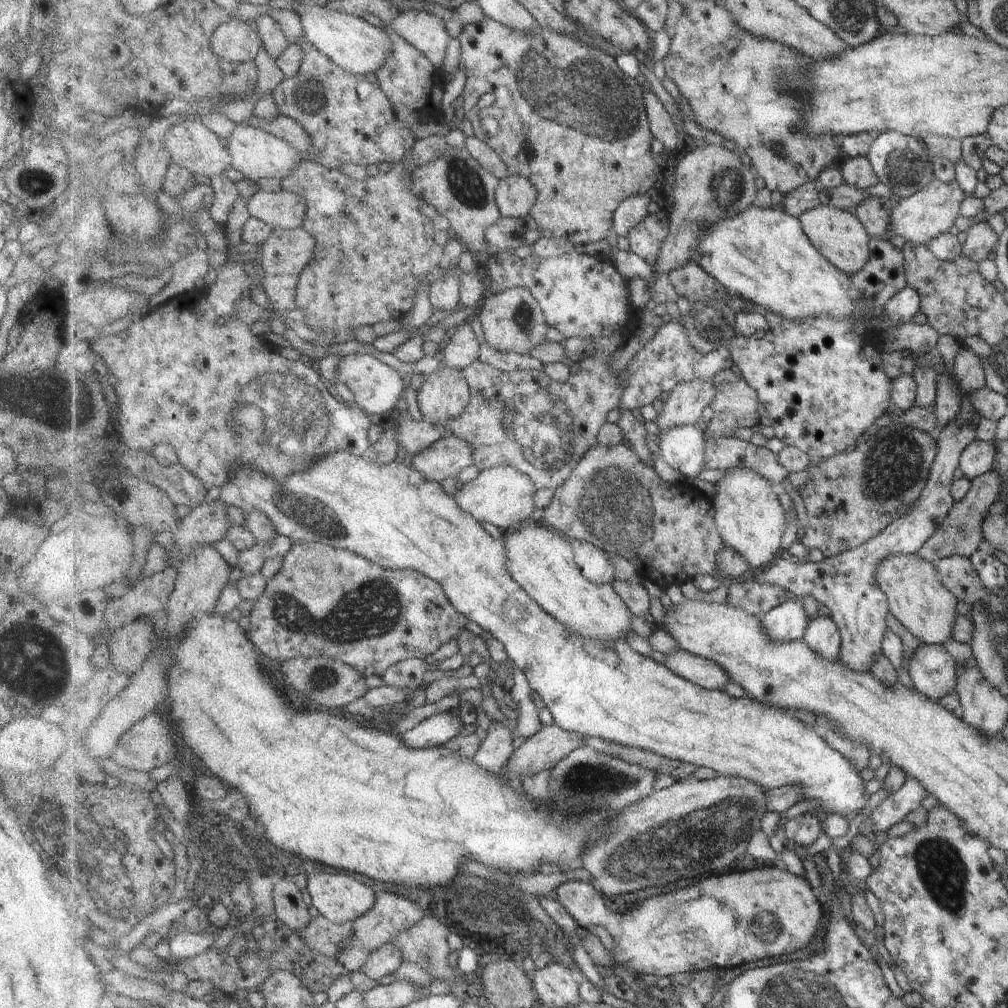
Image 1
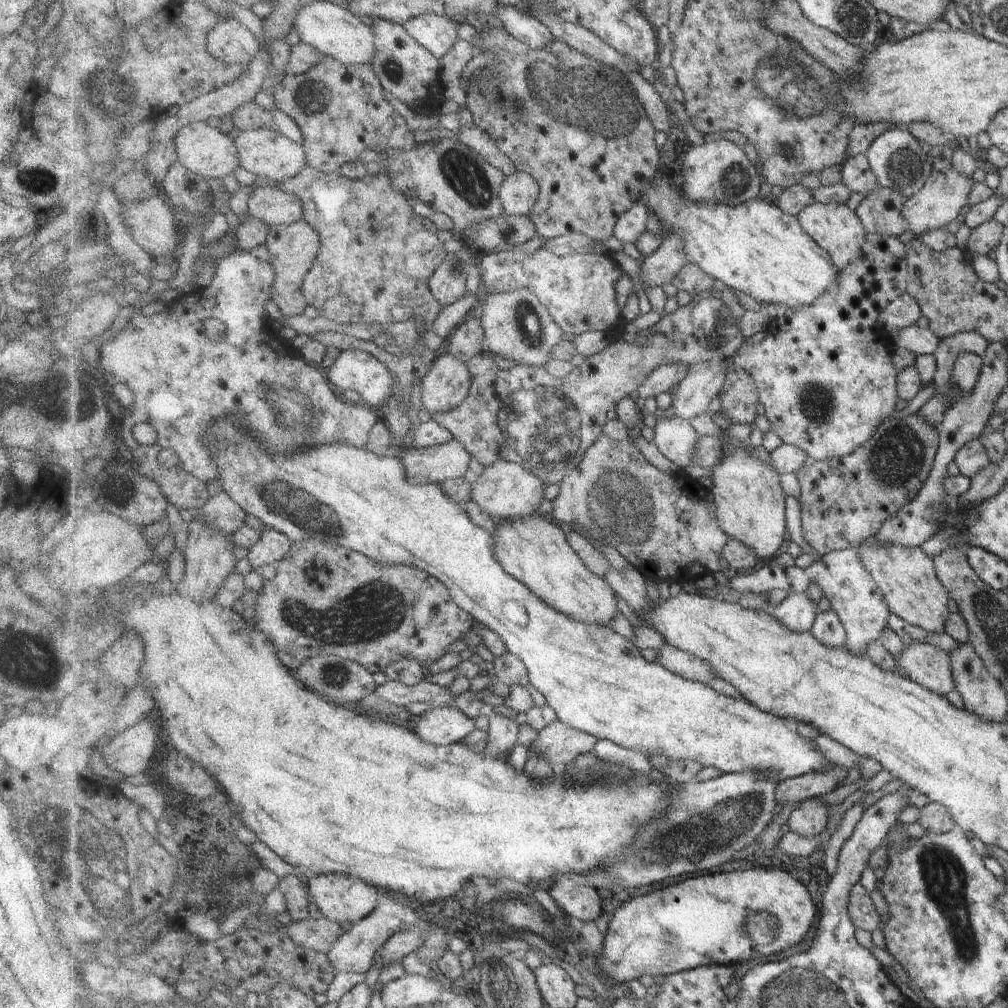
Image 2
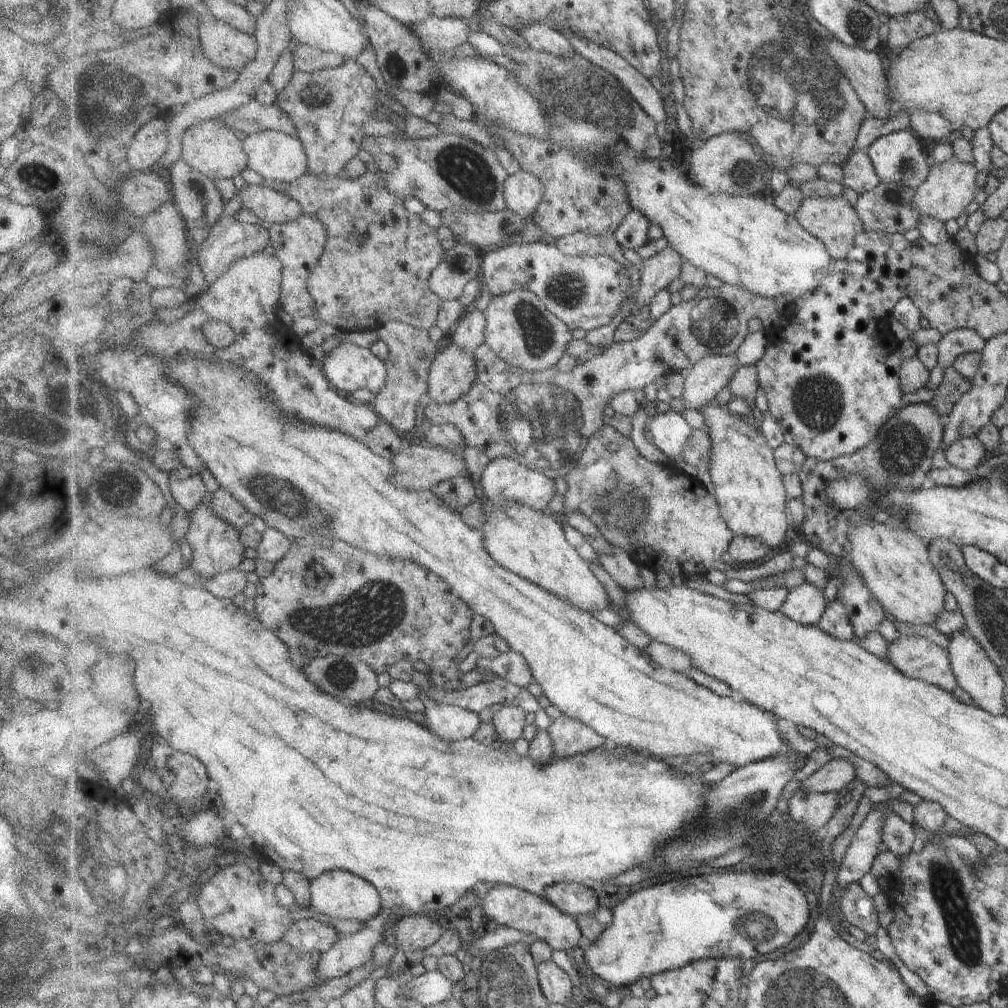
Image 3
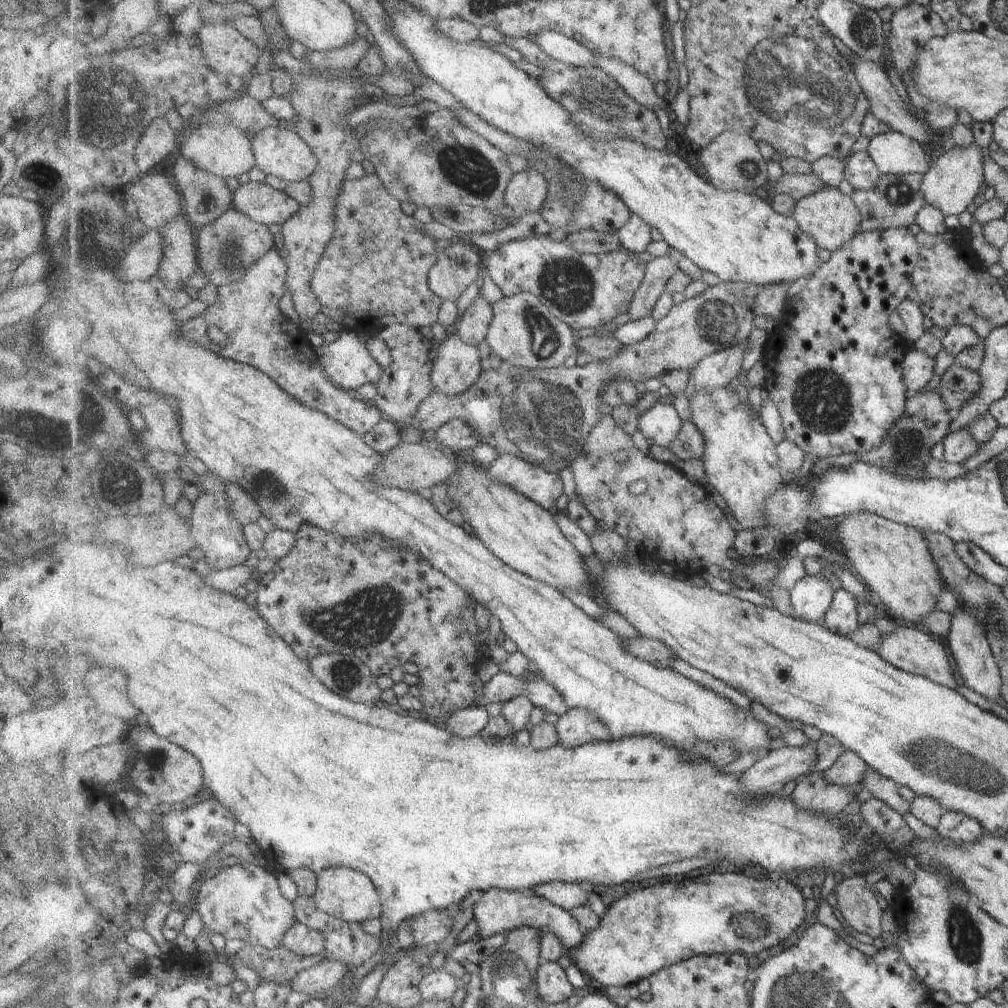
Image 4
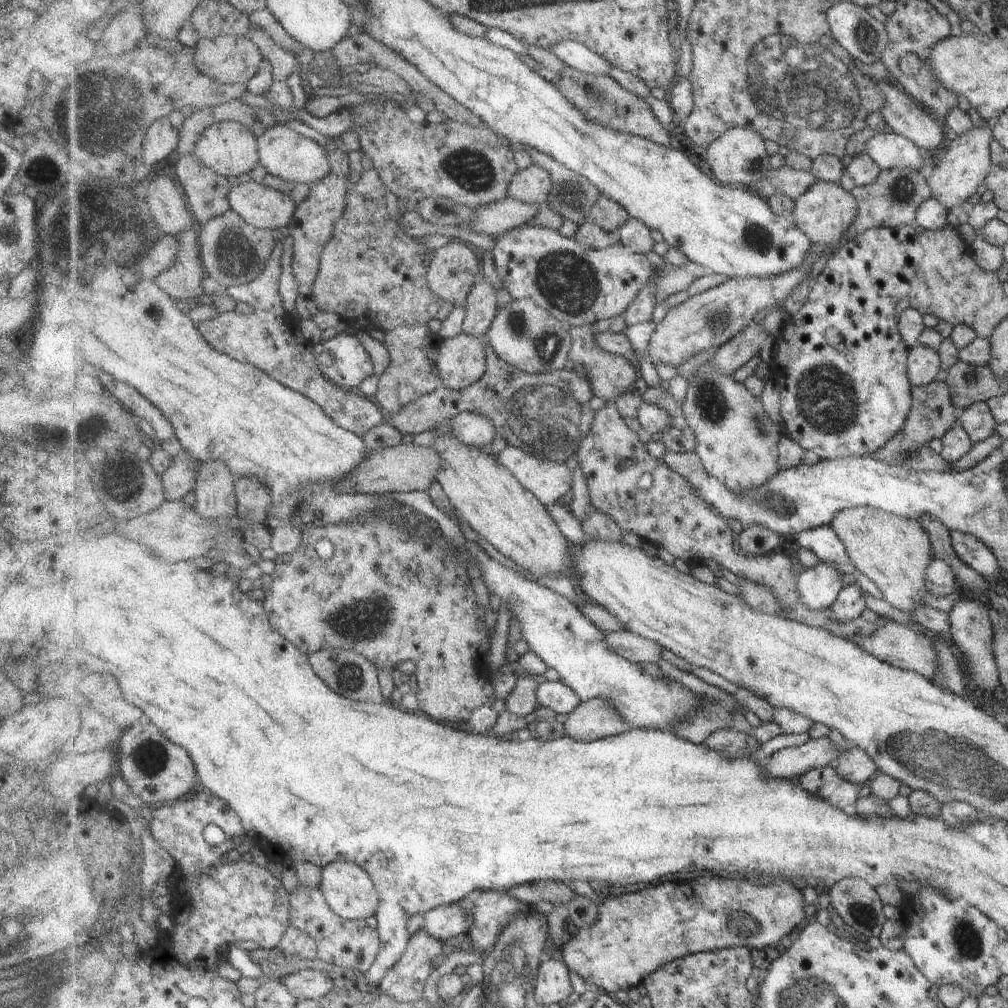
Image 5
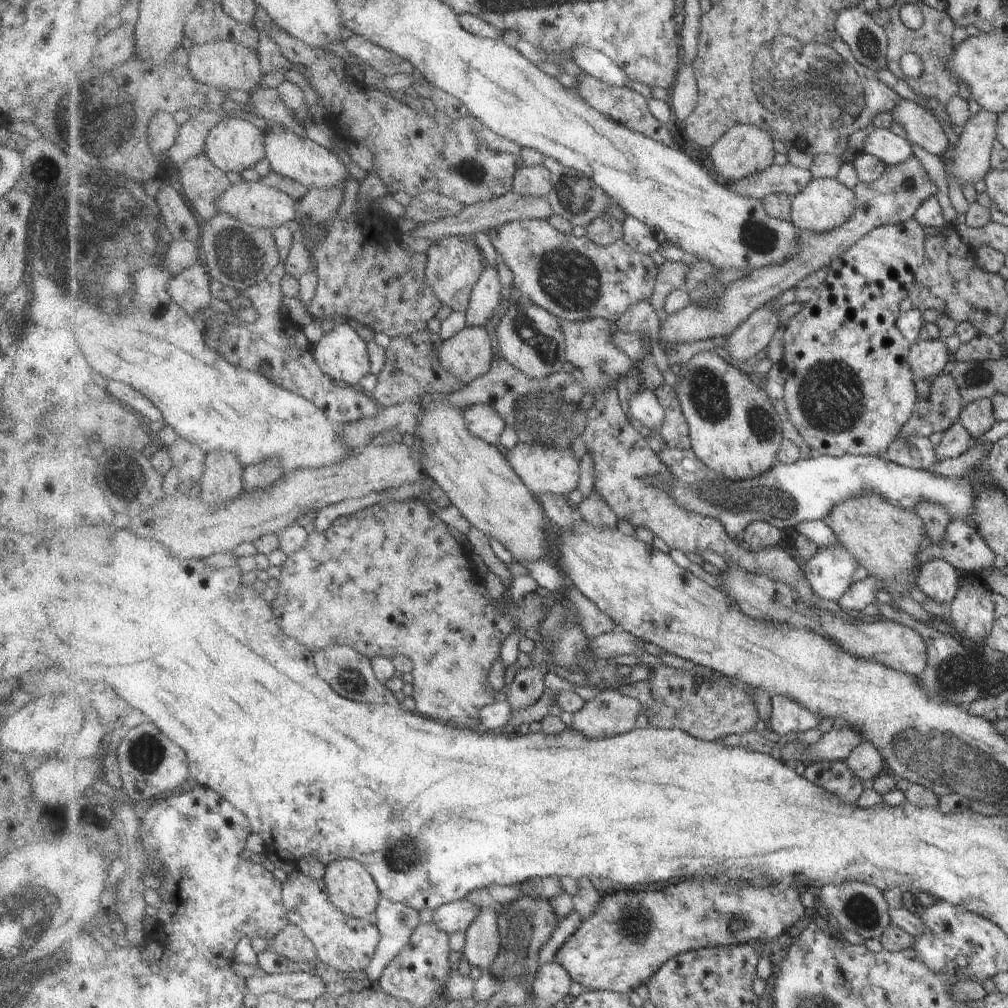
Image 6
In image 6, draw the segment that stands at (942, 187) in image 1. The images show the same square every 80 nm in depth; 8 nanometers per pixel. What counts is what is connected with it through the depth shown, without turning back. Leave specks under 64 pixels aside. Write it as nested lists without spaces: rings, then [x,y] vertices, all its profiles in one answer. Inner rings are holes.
[[[980,109],[978,113],[972,116],[967,120],[967,123],[958,131],[959,142],[953,146],[954,157],[950,160],[947,166],[947,174],[950,171],[954,178],[956,178],[960,187],[963,187],[963,184],[976,182],[977,180],[983,179],[987,172],[991,168],[991,152],[993,149],[993,142],[996,140],[996,127],[997,127],[997,118],[999,115],[996,113]]]

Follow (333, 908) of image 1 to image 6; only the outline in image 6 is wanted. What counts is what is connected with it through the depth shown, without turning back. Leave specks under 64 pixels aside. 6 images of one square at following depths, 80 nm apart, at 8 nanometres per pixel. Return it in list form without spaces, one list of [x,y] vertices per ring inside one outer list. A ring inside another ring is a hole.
[[[336,860],[327,866],[324,880],[338,909],[348,916],[368,918],[380,906],[379,882],[358,860]]]

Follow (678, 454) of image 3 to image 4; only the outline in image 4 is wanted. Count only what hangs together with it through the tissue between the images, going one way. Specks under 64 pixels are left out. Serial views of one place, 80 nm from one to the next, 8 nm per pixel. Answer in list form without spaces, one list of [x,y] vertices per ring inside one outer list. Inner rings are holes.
[[[660,403],[641,416],[641,430],[655,444],[670,449],[670,444],[680,436],[684,420],[673,405]]]

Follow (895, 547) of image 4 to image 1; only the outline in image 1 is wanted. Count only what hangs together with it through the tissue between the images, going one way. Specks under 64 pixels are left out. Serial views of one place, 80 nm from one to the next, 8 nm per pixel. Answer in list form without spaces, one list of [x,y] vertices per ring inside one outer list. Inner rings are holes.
[[[894,554],[884,558],[880,564],[877,580],[887,596],[887,604],[894,617],[913,636],[920,639],[922,645],[940,645],[952,638],[952,626],[958,613],[956,596],[944,587],[934,566],[926,560],[912,554]]]

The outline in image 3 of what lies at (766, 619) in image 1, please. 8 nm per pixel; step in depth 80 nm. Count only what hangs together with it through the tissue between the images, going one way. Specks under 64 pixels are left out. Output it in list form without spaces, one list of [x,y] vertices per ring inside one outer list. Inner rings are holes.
[[[807,582],[790,592],[782,612],[792,620],[796,620],[798,624],[819,626],[828,608],[824,590]]]

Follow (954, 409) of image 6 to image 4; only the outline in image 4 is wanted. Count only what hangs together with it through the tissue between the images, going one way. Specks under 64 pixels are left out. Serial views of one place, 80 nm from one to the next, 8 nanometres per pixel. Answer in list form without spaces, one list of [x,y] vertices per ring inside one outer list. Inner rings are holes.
[[[936,390],[914,392],[906,406],[907,411],[888,430],[888,435],[880,446],[876,446],[876,448],[872,448],[872,450],[868,450],[863,454],[856,453],[819,459],[814,464],[814,467],[811,468],[810,475],[806,478],[822,476],[830,468],[848,468],[848,466],[852,468],[852,464],[864,462],[864,464],[872,464],[872,466],[884,468],[884,470],[888,470],[888,472],[892,472],[894,476],[900,476],[900,478],[922,480],[926,476],[925,468],[931,458],[932,448],[936,444],[944,442],[945,436],[949,433],[951,418]]]

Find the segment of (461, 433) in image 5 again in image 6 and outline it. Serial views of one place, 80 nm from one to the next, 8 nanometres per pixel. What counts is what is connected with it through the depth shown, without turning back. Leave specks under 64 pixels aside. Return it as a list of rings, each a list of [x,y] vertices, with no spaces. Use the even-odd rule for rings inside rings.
[[[484,403],[473,404],[465,410],[465,419],[469,429],[476,436],[501,448],[500,440],[507,422],[495,408]]]

